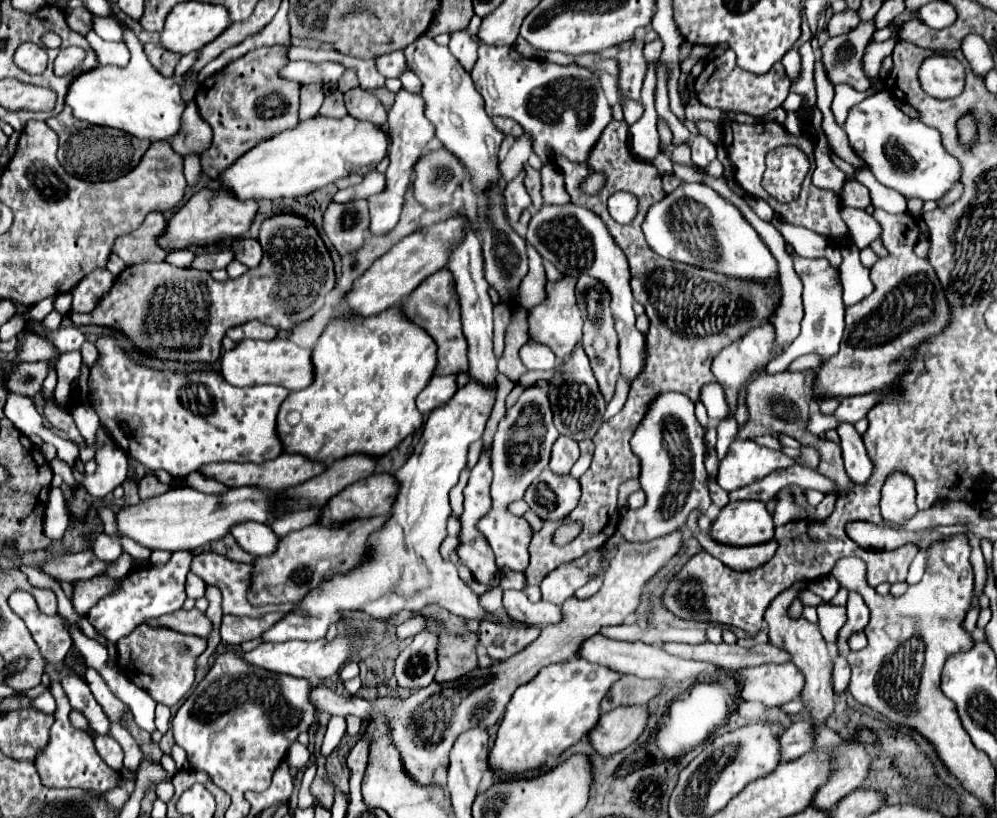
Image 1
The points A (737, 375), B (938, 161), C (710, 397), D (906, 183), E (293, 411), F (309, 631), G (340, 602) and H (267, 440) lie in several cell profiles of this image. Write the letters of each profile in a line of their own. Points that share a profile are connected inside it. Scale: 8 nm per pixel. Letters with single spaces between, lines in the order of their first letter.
A
B D
C
E
F G
H

